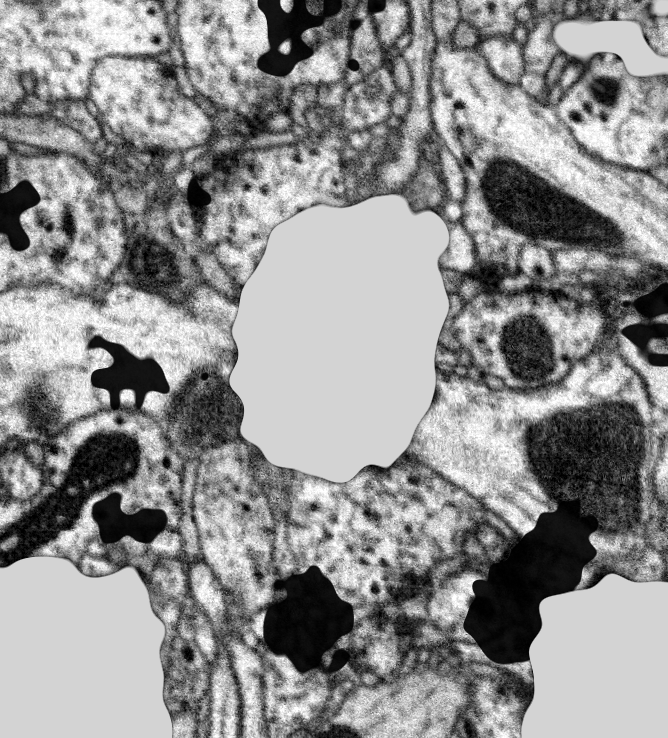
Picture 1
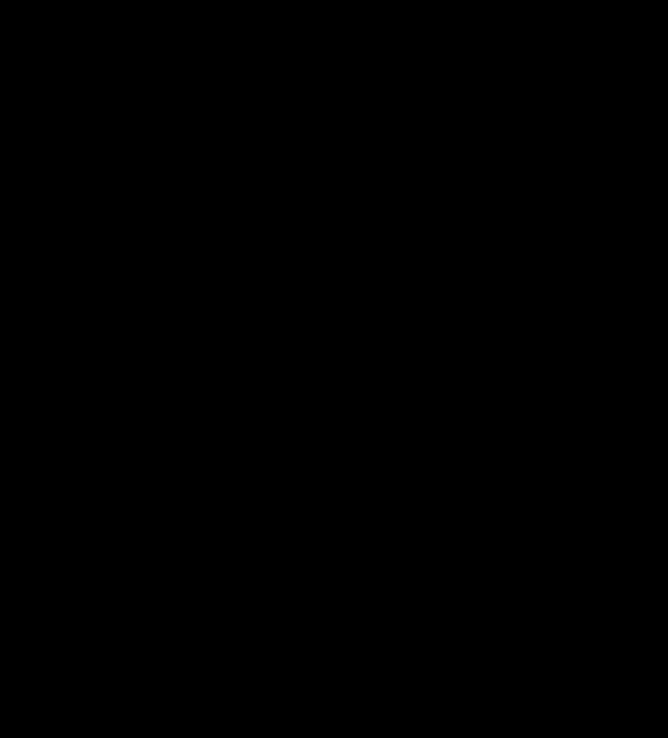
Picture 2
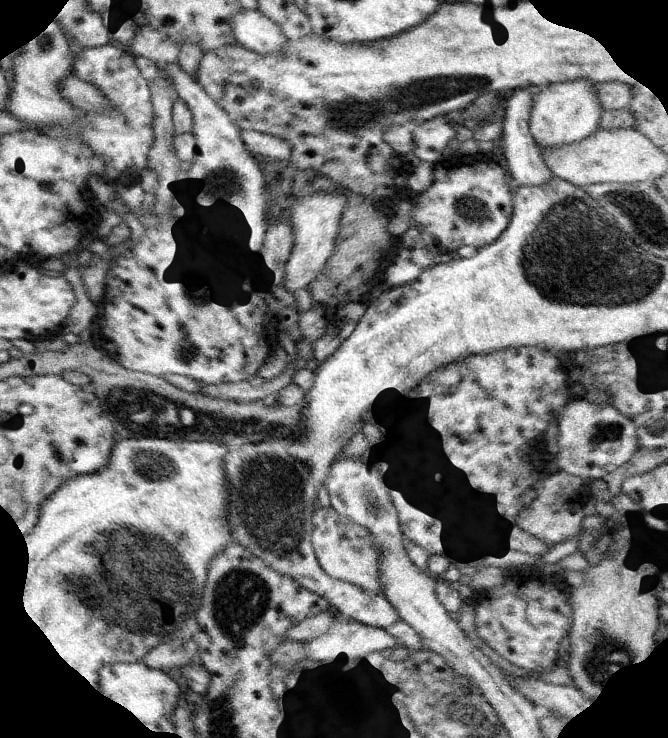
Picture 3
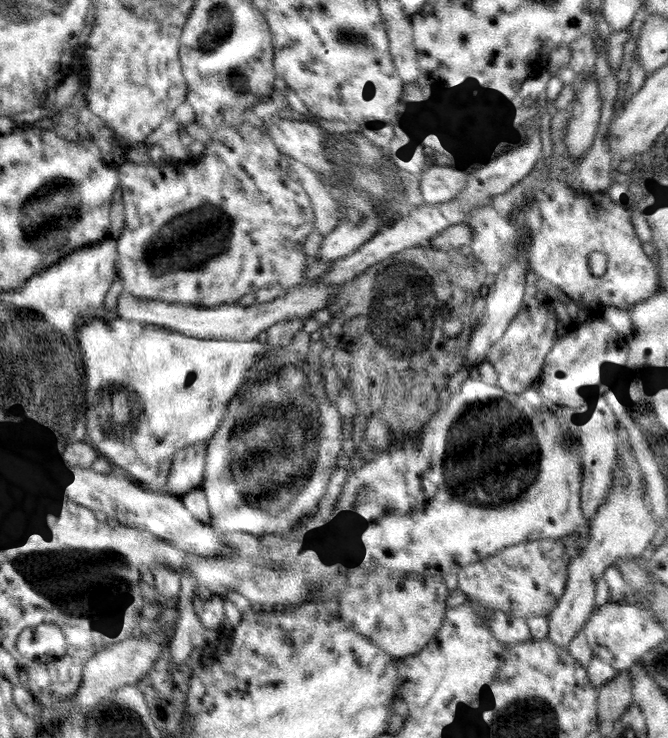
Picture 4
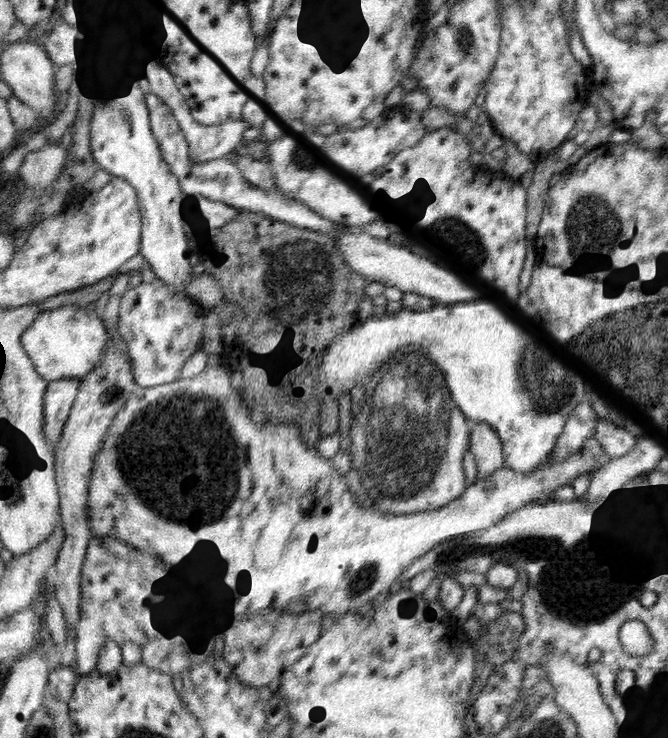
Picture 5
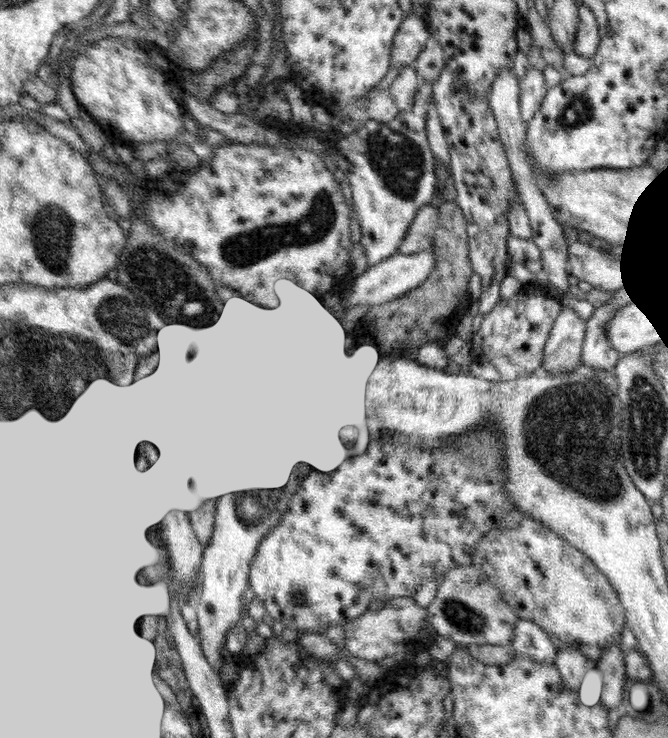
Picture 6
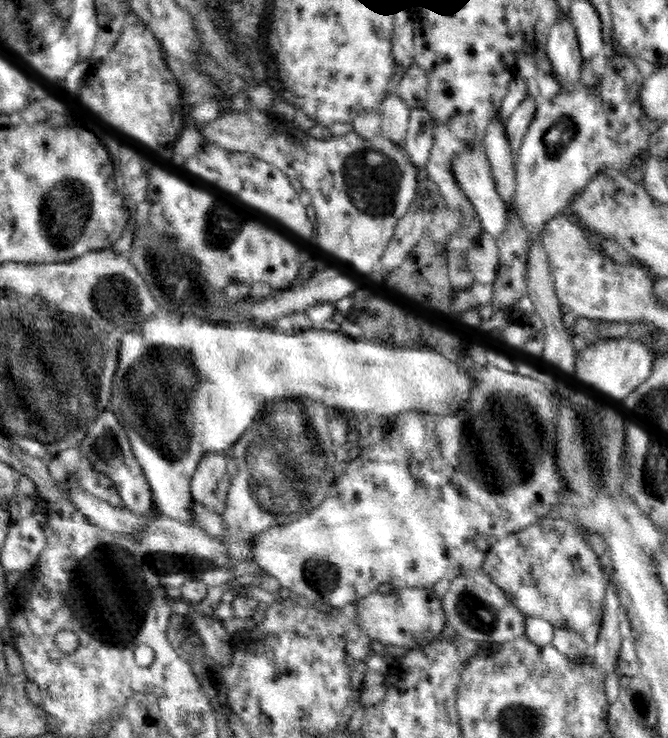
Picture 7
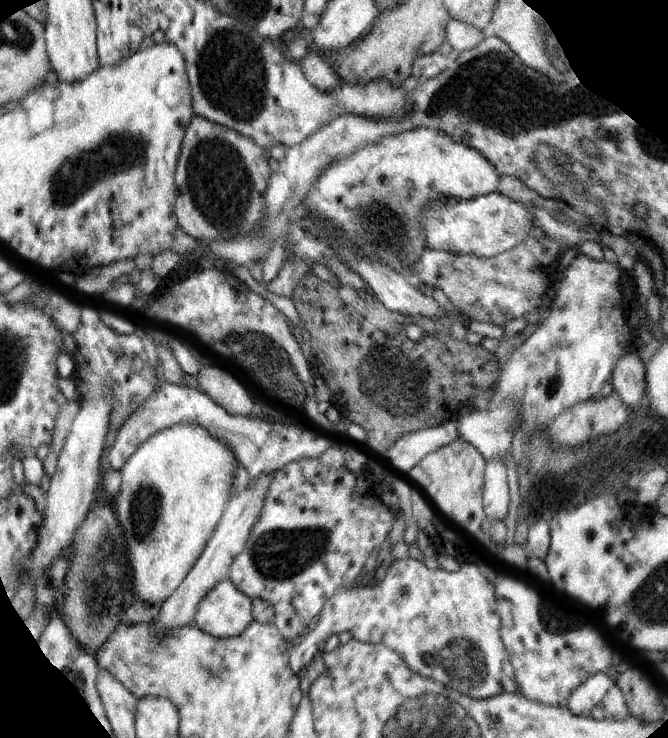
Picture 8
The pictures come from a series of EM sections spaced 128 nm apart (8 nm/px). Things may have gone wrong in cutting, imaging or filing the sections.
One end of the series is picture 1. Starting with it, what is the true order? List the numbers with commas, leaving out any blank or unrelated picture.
1, 3, 6, 7, 5, 4, 8

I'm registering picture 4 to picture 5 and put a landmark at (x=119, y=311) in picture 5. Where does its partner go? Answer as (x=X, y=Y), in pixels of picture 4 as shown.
(x=552, y=325)

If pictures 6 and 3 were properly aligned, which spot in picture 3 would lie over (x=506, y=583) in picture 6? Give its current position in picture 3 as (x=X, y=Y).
(x=612, y=399)

